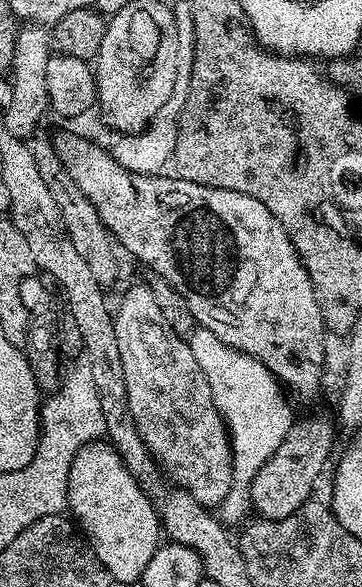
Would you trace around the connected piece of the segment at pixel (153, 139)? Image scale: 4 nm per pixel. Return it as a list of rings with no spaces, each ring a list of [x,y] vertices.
[[[182,44],[179,48],[179,64],[175,76],[175,88],[167,103],[163,104],[159,112],[155,114],[144,132],[140,134],[124,134],[110,125],[100,108],[93,105],[86,111],[79,112],[77,116],[66,119],[65,128],[73,135],[79,136],[88,142],[101,146],[121,166],[136,174],[155,175],[161,174],[165,166],[172,163],[175,148],[175,140],[178,138],[178,120],[183,112],[183,104],[187,100],[187,90],[191,84],[191,70],[193,68],[193,47]]]

